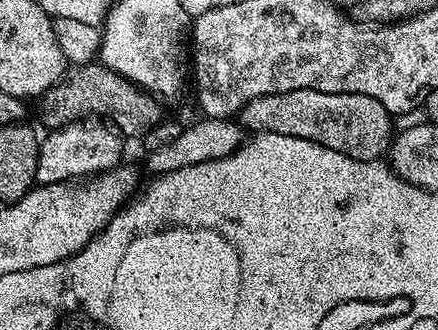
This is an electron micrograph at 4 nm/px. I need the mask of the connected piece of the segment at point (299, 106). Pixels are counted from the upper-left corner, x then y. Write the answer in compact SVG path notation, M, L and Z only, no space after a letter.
M292 90L251 99L236 116L237 123L248 132L270 132L318 142L328 149L346 153L355 161L381 159L394 139L392 114L382 102L357 92Z

